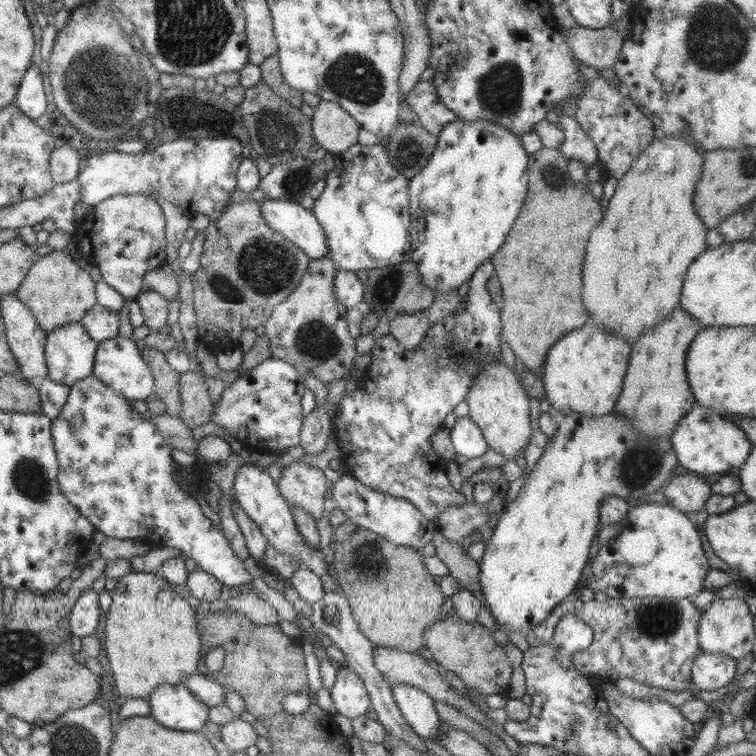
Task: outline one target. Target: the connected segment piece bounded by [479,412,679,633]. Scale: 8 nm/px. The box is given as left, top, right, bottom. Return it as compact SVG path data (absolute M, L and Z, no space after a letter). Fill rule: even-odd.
M574 412L559 418L558 430L545 446L526 483L514 501L506 503L479 562L481 593L491 616L502 626L501 630L507 633L539 625L559 602L572 596L590 559L591 544L600 521L600 503L604 498L620 498L630 508L638 506L672 478L672 469L678 464L670 436L637 434L631 420L625 416L614 412L604 416L584 416Z

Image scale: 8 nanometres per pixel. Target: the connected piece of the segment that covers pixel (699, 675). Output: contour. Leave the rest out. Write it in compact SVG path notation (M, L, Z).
M700 653L693 662L691 679L694 688L718 690L734 682L737 675L737 661L723 654Z

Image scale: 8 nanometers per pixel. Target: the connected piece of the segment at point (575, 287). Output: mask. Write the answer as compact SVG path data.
M542 148L539 152L529 154L527 175L528 192L524 199L518 222L508 234L504 246L491 256L496 276L502 284L502 336L512 348L514 356L520 358L528 370L543 374L543 366L548 349L560 340L566 332L584 326L588 314L580 300L582 292L582 260L586 252L586 242L590 230L603 219L605 204L595 198L587 183L574 182L568 176L567 160L560 149Z

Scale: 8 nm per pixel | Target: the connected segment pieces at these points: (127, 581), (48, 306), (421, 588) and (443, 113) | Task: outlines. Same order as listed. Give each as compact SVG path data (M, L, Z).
M132 572L118 579L105 614L104 650L119 700L147 699L159 684L177 685L197 672L203 645L197 629L199 612L196 603L181 598L159 574Z
M69 248L54 249L47 255L38 257L14 292L22 303L28 306L37 323L47 333L59 326L79 322L86 312L97 304L96 283L84 269L77 267L79 256L74 248Z
M346 520L334 528L334 568L339 587L349 602L353 617L373 647L419 653L425 648L424 629L440 619L445 594L424 565L422 550L392 545L374 532Z
M431 80L418 82L406 99L409 107L418 115L418 124L430 134L437 136L444 125L457 119L456 114L440 102L438 91Z

